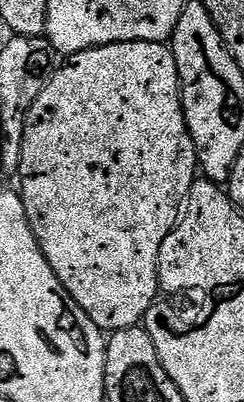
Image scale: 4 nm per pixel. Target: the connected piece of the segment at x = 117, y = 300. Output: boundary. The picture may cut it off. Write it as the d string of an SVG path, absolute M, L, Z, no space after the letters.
M118 42L101 48L82 50L78 54L67 57L57 67L56 73L46 82L42 94L38 94L38 102L30 106L26 118L26 134L22 138L22 162L18 169L18 191L26 218L30 222L30 230L42 250L46 254L46 262L50 262L50 270L58 274L58 282L86 310L86 318L94 322L100 331L111 334L118 330L137 327L143 321L150 306L157 303L160 290L160 247L162 242L179 224L182 209L185 207L190 186L198 179L196 147L192 141L190 130L186 126L184 107L180 101L180 75L174 62L174 54L167 43L161 42Z

